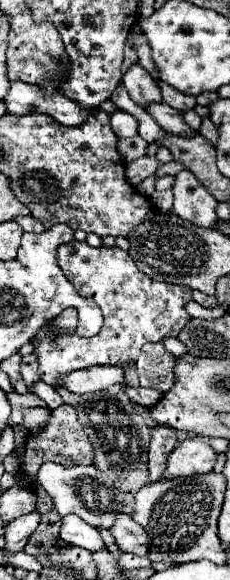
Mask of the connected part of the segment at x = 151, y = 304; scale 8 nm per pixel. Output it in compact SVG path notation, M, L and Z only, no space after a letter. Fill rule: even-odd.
M69 241L59 247L57 263L65 277L75 285L83 297L91 297L103 311L105 323L95 337L83 339L77 333L55 335L43 327L33 337L35 355L39 361L41 379L57 387L59 379L69 371L91 367L91 365L117 365L125 369L125 385L139 387L137 377L137 355L145 343L161 343L165 337L177 337L185 323L191 319L185 305L193 301L189 287L177 287L149 279L137 269L131 255L119 247L89 247L85 241Z

